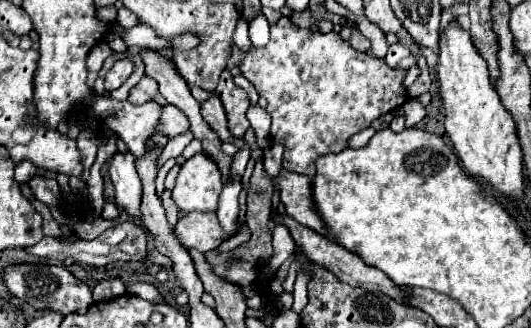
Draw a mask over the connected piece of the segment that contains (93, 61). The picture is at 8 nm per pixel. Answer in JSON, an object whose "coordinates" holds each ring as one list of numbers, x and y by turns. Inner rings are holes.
{"coordinates":[[97,43,97,45,89,51,87,69,89,69,89,71,99,71,101,65,103,65,103,61,105,61,109,55,113,55,113,51,109,49,109,45,107,45,107,43]]}

